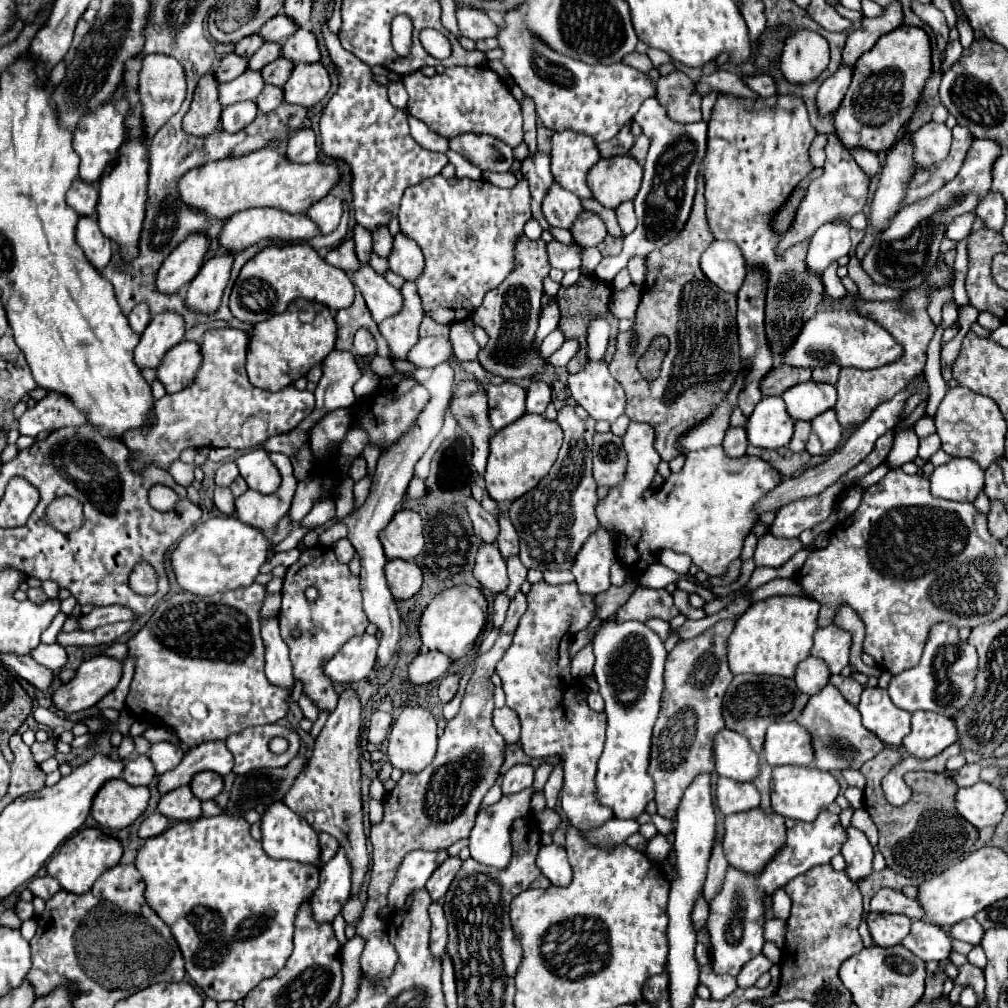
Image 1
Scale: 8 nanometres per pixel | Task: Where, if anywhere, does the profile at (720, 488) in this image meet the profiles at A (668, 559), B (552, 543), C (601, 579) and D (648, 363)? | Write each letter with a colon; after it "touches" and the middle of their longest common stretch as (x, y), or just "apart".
A: touches (675, 552)
B: touches (596, 513)
C: touches (615, 551)
D: apart

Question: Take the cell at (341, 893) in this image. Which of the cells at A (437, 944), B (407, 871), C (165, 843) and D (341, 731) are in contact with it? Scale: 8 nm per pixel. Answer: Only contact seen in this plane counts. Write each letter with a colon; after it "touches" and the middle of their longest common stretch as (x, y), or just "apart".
A: apart
B: apart
C: touches (318, 882)
D: touches (351, 865)

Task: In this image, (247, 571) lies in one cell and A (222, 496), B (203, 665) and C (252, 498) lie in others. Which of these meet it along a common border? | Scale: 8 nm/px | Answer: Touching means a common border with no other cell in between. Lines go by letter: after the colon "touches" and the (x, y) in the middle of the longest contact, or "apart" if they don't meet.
A: touches (226, 515)
B: touches (216, 593)
C: touches (251, 526)

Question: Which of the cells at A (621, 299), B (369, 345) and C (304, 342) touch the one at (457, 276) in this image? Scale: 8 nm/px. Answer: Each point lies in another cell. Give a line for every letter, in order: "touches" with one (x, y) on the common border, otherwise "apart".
A: apart
B: apart
C: apart

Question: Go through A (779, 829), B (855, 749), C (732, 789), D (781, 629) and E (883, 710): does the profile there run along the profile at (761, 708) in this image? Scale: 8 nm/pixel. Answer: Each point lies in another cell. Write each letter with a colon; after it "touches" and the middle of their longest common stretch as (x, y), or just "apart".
A: apart
B: touches (803, 709)
C: apart
D: touches (763, 674)
E: apart

